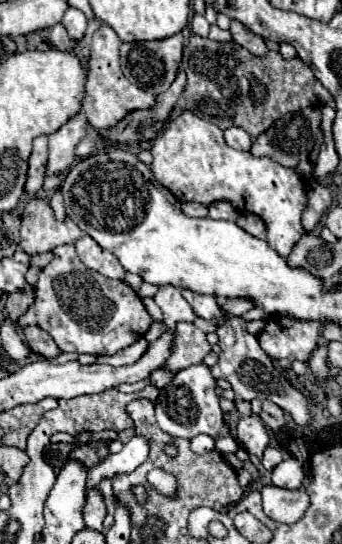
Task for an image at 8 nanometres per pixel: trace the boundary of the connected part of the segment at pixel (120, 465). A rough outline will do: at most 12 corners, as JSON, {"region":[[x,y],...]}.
{"region":[[130,437],[120,453],[110,453],[88,471],[88,489],[104,477],[134,471],[146,461],[150,443]]}

